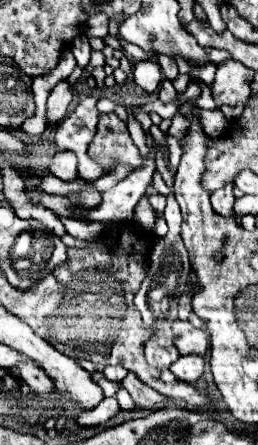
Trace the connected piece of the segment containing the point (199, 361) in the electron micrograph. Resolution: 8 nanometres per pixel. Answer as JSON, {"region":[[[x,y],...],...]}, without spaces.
{"region":[[[181,356],[173,366],[171,372],[183,380],[193,384],[203,374],[203,358],[201,356]]]}

